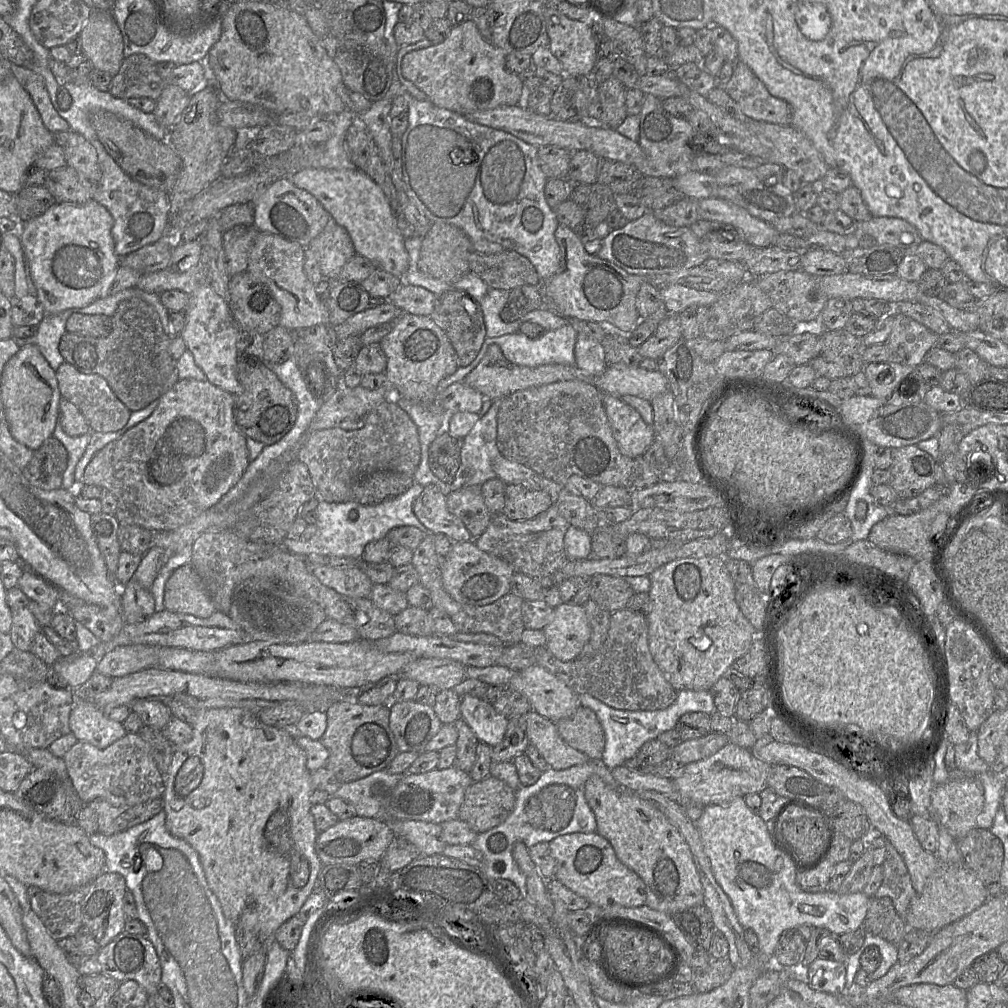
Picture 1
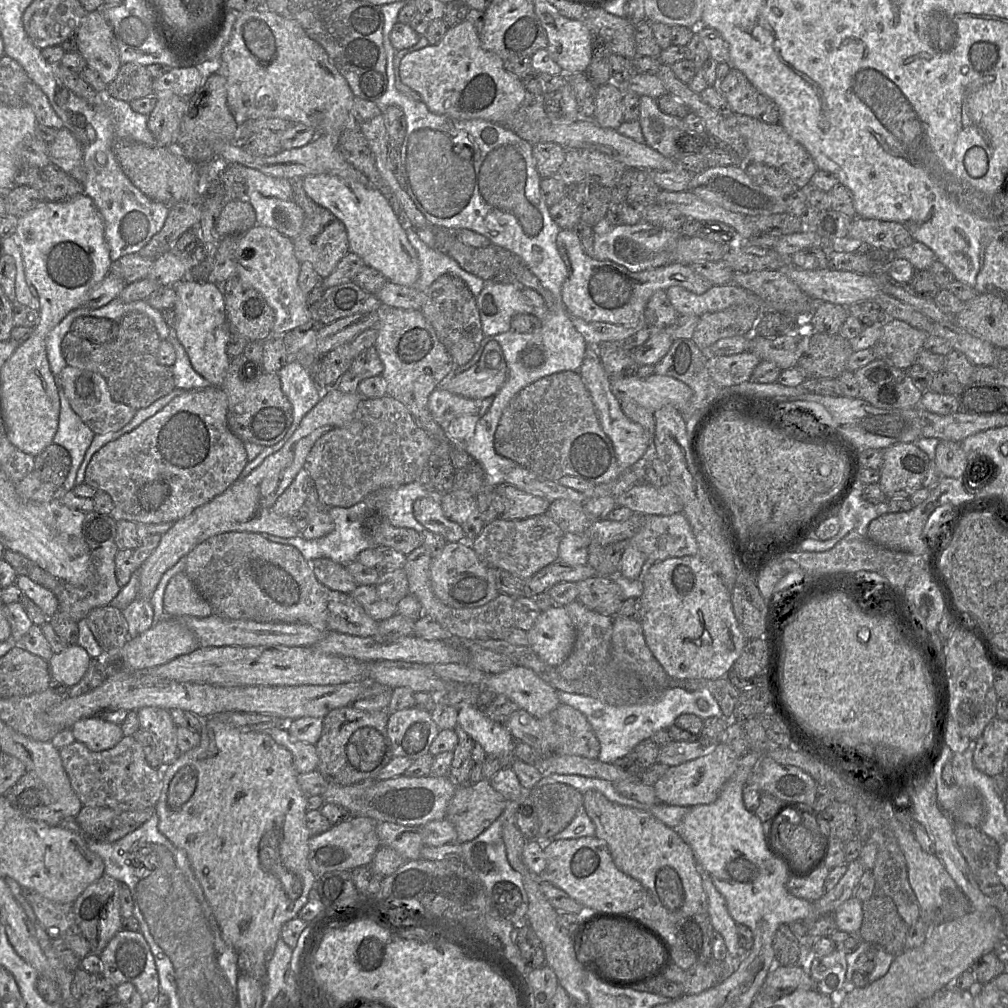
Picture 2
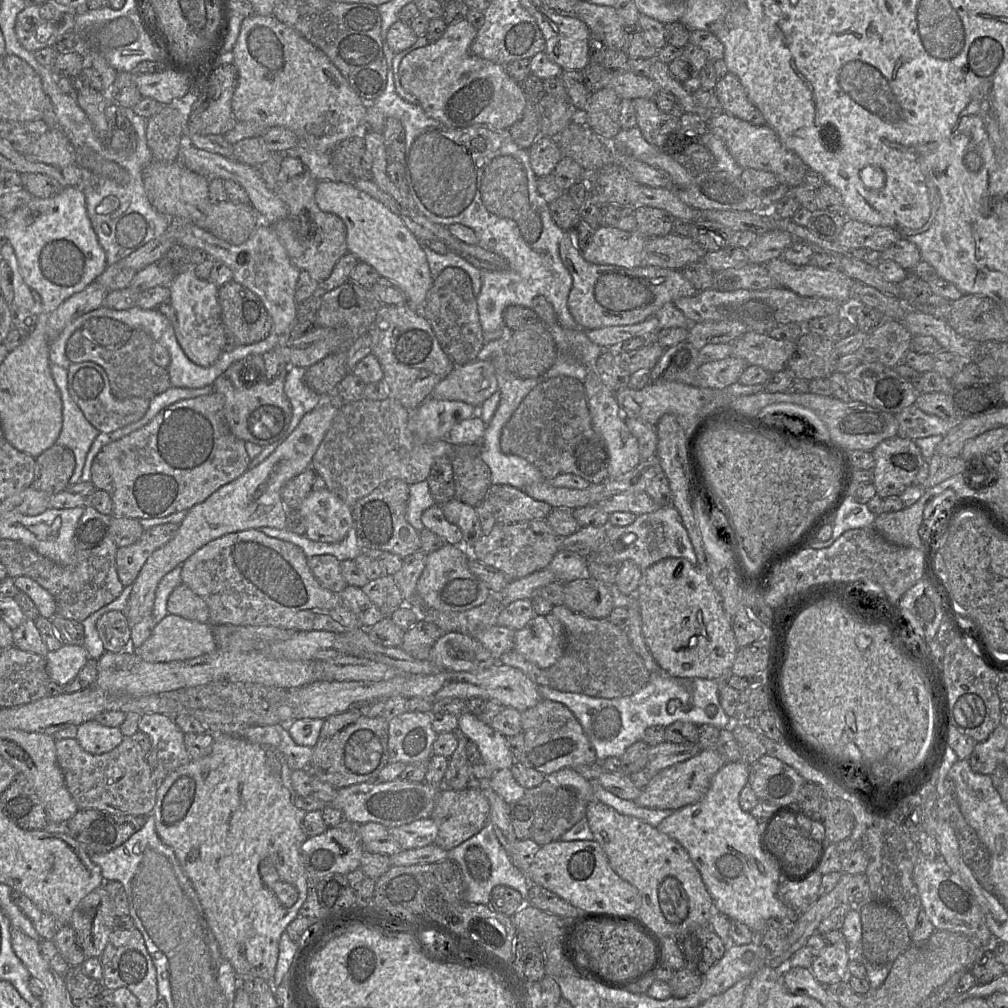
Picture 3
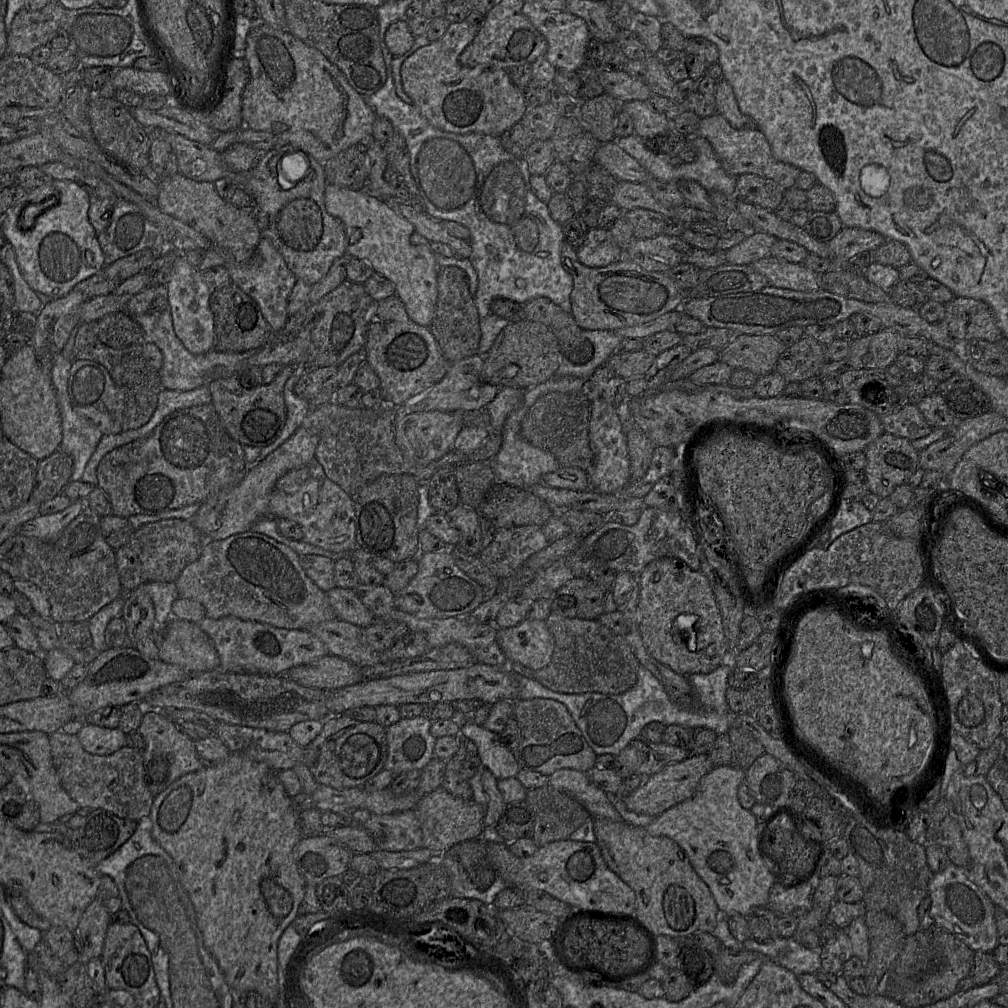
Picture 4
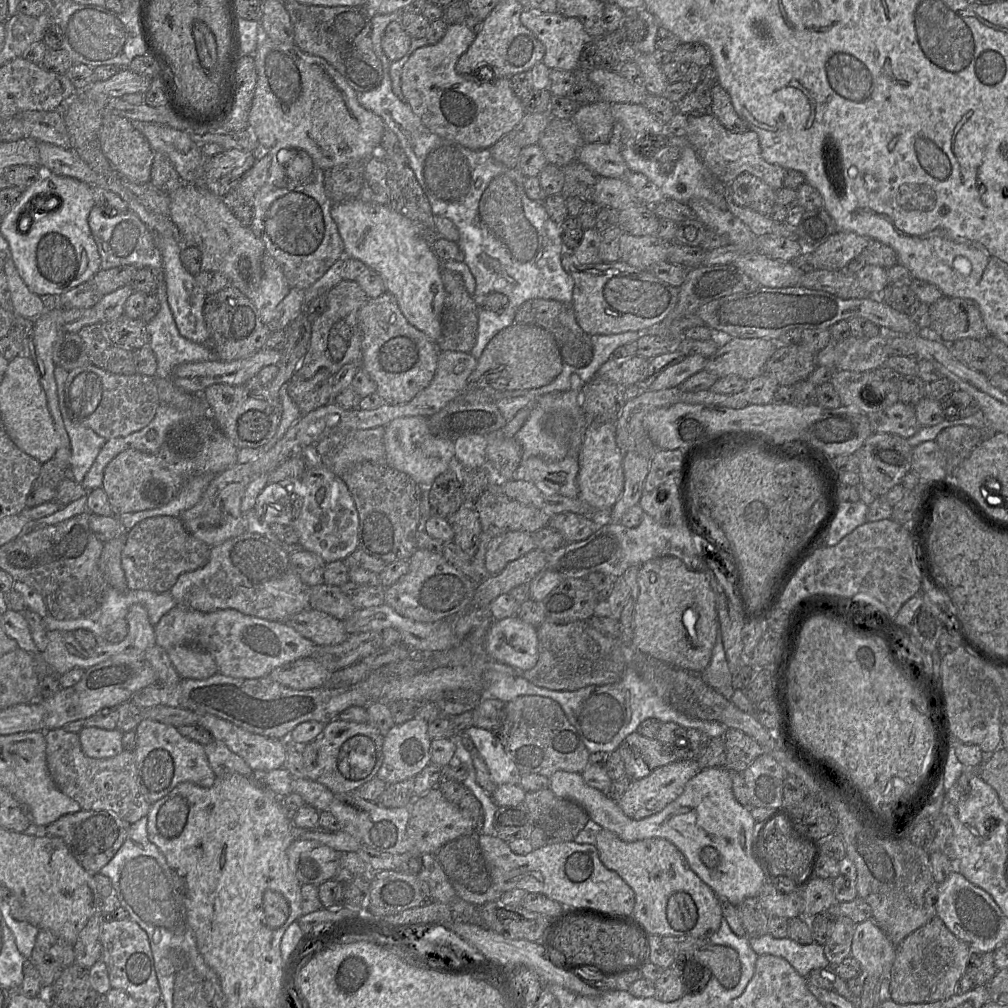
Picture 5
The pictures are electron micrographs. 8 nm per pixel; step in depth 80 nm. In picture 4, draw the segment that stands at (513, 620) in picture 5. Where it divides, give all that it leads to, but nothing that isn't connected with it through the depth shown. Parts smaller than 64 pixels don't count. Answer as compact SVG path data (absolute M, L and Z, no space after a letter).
M526 618L516 626L498 629L497 642L507 657L507 662L518 662L532 670L540 670L547 666L554 651L553 636L545 621L537 619Z

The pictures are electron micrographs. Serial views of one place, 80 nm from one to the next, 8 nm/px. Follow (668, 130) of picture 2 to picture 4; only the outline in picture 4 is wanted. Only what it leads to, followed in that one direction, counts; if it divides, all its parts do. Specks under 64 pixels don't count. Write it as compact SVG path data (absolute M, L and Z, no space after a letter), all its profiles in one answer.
M648 101L621 103L620 111L626 112L633 121L634 133L642 139L651 139L670 129L670 122L655 111Z

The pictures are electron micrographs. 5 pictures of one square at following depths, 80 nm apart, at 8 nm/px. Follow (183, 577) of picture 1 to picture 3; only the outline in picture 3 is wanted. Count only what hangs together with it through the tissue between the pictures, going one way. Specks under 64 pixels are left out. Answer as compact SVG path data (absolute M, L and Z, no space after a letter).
M182 583L170 594L167 611L196 622L209 622L209 608L205 601Z

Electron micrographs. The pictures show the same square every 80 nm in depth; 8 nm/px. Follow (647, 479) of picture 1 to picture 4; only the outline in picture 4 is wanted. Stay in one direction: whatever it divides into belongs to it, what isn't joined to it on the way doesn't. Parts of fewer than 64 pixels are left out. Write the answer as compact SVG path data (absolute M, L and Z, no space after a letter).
M550 392L537 399L529 408L521 423L521 436L531 445L550 452L561 467L578 467L588 471L593 462L593 452L589 444L589 422L591 402L585 393Z

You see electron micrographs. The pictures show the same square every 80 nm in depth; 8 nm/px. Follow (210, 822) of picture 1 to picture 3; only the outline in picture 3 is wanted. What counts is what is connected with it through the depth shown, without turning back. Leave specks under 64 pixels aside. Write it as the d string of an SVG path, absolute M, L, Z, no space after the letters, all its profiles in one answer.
M213 735L212 751L208 756L192 759L188 764L179 767L160 782L156 804L152 811L155 817L156 831L160 839L173 850L182 870L190 880L221 954L232 965L239 979L261 978L272 984L278 959L280 937L287 926L298 916L298 911L305 902L309 889L309 879L301 855L301 846L308 838L303 828L303 818L306 811L301 808L301 798L293 789L292 770L288 767L286 758L280 751L271 746L246 741L236 735Z

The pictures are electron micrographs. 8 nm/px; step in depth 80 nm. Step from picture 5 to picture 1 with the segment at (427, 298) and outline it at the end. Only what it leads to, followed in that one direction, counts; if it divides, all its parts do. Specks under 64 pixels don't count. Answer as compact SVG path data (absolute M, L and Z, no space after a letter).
M302 168L290 175L293 184L313 195L335 222L349 233L355 253L369 259L377 268L402 278L409 256L404 237L397 224L397 215L389 206L380 187L364 172L324 168Z

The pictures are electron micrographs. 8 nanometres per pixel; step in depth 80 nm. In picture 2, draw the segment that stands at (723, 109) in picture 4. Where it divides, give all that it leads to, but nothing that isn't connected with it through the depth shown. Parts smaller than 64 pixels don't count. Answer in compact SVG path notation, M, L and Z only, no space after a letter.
M732 65L728 75L717 86L734 114L750 116L767 124L779 123L776 103L756 89L746 75Z

